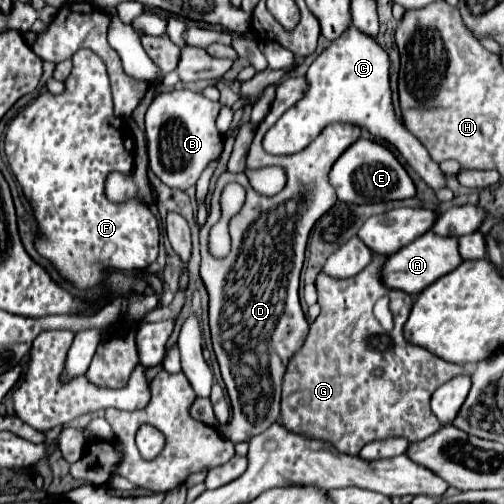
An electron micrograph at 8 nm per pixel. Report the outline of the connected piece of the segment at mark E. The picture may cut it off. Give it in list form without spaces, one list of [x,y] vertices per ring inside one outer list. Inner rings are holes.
[[[362,137],[338,157],[338,161],[330,171],[330,183],[336,189],[340,201],[350,201],[358,205],[398,201],[398,199],[408,199],[416,195],[414,181],[410,179],[402,163],[396,159],[396,155],[386,145],[374,139],[362,139]]]

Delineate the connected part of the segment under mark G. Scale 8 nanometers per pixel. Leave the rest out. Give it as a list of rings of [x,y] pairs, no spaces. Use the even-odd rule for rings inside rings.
[[[374,257],[374,261],[358,275],[346,281],[330,281],[330,277],[318,277],[318,303],[322,307],[320,315],[310,325],[304,345],[288,361],[284,381],[282,381],[282,413],[280,425],[292,433],[302,433],[310,439],[320,439],[334,445],[340,453],[358,455],[362,445],[382,437],[406,437],[408,441],[422,441],[440,429],[438,417],[430,409],[432,393],[450,377],[464,373],[460,365],[446,363],[426,349],[410,345],[402,337],[402,325],[410,315],[414,299],[402,291],[388,291],[382,287],[380,269],[386,257]],[[388,295],[390,311],[394,315],[394,329],[384,331],[372,315],[374,303]]]

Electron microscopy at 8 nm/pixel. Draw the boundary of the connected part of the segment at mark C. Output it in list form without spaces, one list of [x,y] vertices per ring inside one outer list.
[[[350,25],[338,39],[334,39],[328,49],[316,57],[308,69],[308,93],[298,101],[286,115],[274,123],[274,127],[264,137],[264,149],[270,155],[292,155],[308,147],[328,123],[354,123],[366,127],[372,135],[392,143],[408,165],[434,189],[446,187],[446,175],[440,171],[438,163],[430,159],[426,147],[396,119],[392,107],[392,91],[388,81],[388,53],[376,43],[376,39],[358,33]]]

